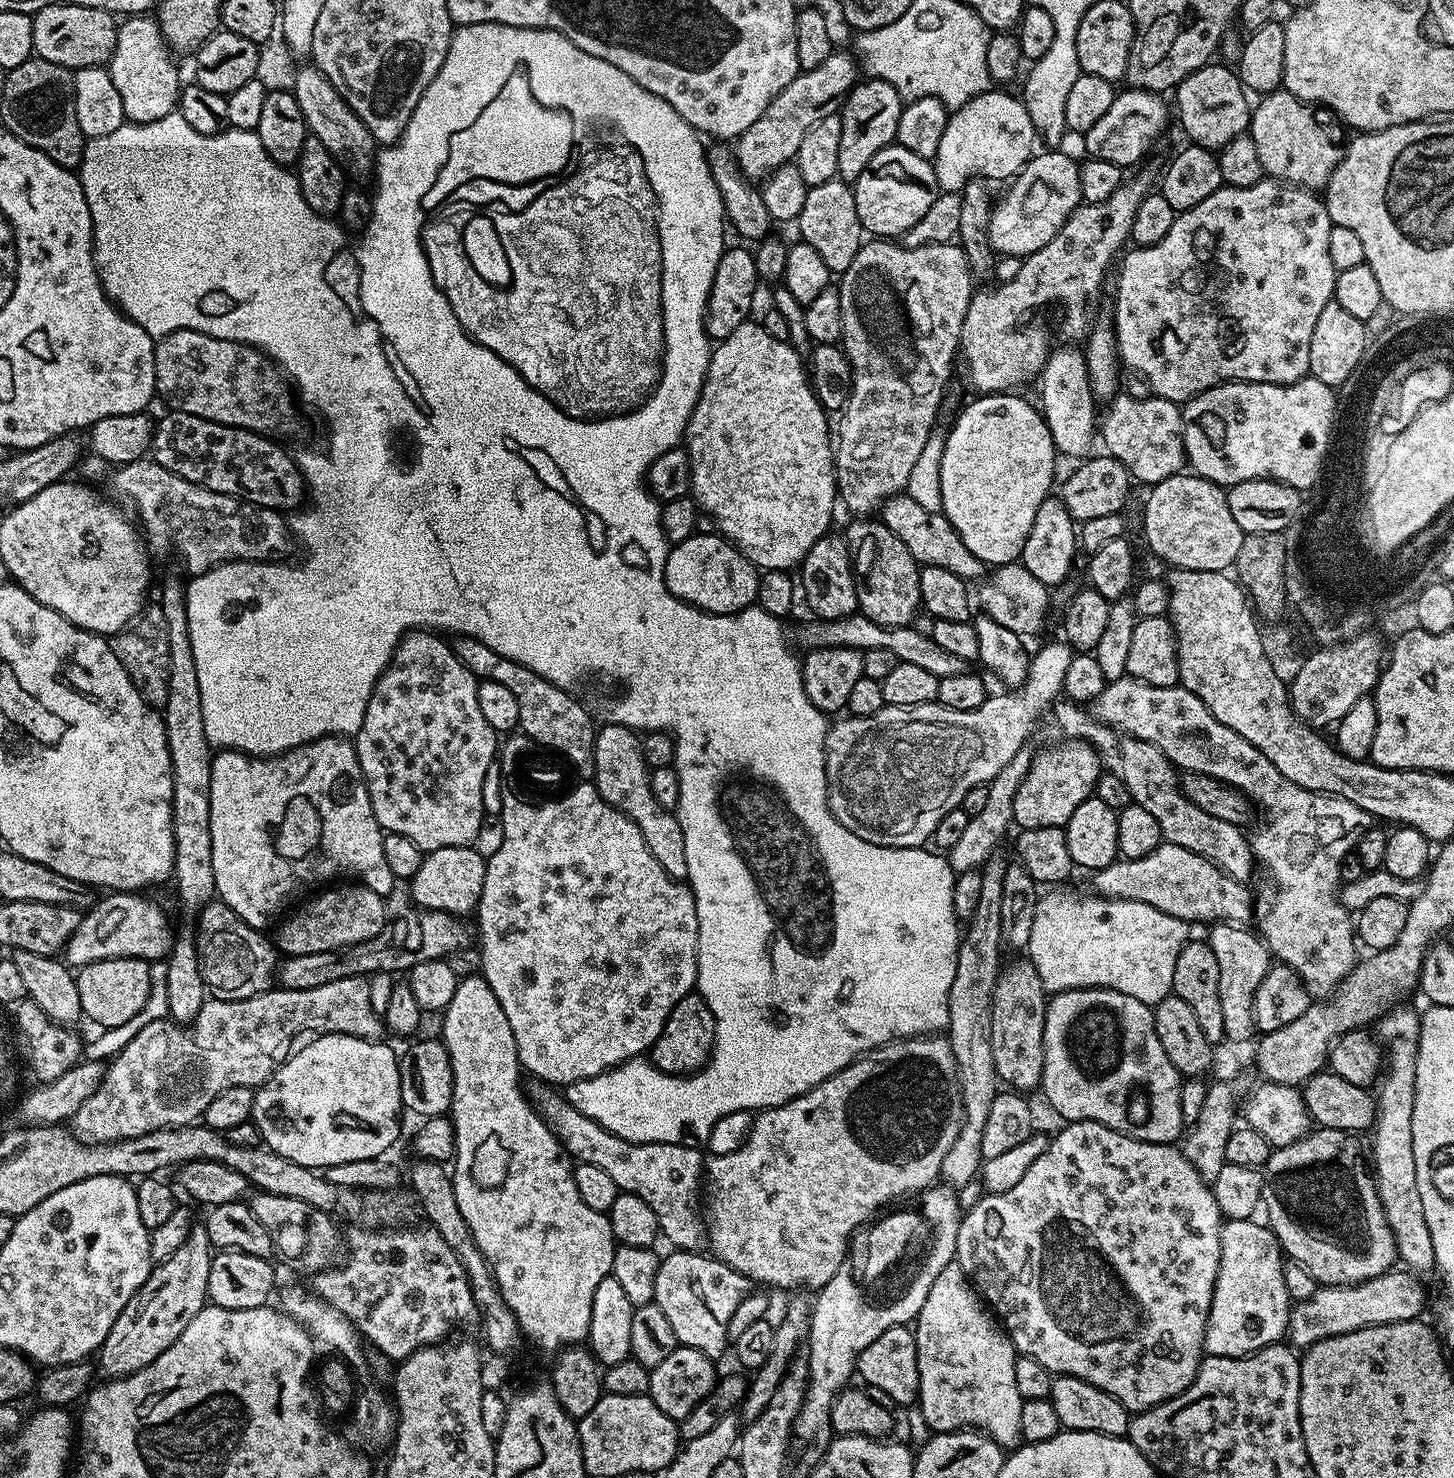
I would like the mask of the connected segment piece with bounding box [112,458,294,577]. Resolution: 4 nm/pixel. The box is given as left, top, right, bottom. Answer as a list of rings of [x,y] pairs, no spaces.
[[[145,458],[135,460],[129,464],[117,467],[112,476],[112,488],[120,496],[125,496],[136,507],[140,515],[139,527],[146,537],[149,549],[155,550],[164,544],[164,532],[170,543],[176,547],[184,568],[189,577],[200,576],[209,572],[219,564],[226,564],[229,560],[270,560],[284,562],[292,552],[294,537],[289,521],[283,520],[281,513],[275,508],[259,508],[257,504],[241,502],[236,496],[218,494],[214,490],[206,490],[194,482],[186,482],[178,474],[166,470],[157,460]]]

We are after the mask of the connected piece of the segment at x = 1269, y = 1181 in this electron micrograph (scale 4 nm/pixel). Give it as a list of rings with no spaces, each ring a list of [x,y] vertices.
[[[1317,1127],[1296,1142],[1290,1142],[1290,1146],[1272,1148],[1262,1166],[1262,1208],[1265,1213],[1268,1211],[1266,1223],[1278,1238],[1285,1257],[1301,1264],[1320,1286],[1362,1283],[1391,1271],[1398,1260],[1394,1234],[1390,1222],[1386,1222],[1376,1181],[1356,1140],[1359,1139],[1355,1135],[1338,1129]]]

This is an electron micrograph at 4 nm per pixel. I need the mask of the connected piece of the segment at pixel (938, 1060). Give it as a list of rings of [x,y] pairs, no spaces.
[[[929,1034],[897,1038],[891,1044],[883,1044],[880,1048],[864,1053],[860,1059],[847,1064],[841,1072],[826,1078],[808,1092],[803,1092],[776,1108],[765,1108],[757,1116],[760,1117],[753,1122],[752,1129],[749,1130],[741,1148],[736,1148],[725,1156],[709,1159],[706,1164],[706,1240],[710,1245],[711,1255],[741,1272],[748,1280],[769,1289],[819,1290],[826,1286],[826,1282],[830,1282],[830,1278],[834,1278],[834,1274],[838,1274],[838,1268],[848,1256],[854,1233],[861,1226],[867,1225],[870,1218],[881,1211],[879,1208],[883,1204],[888,1204],[899,1196],[908,1196],[911,1192],[923,1193],[924,1189],[937,1183],[942,1158],[946,1158],[950,1146],[954,1146],[954,1138],[958,1138],[958,1130],[964,1121],[960,1070],[956,1067],[956,1059],[947,1035]]]

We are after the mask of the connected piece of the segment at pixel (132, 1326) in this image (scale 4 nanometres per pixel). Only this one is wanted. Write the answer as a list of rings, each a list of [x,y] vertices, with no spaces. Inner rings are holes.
[[[202,1222],[193,1223],[186,1241],[170,1258],[159,1261],[134,1298],[123,1307],[117,1321],[106,1334],[98,1353],[100,1368],[108,1378],[133,1376],[138,1370],[150,1366],[162,1350],[166,1350],[190,1324],[194,1315],[208,1302],[210,1266],[214,1249]]]

